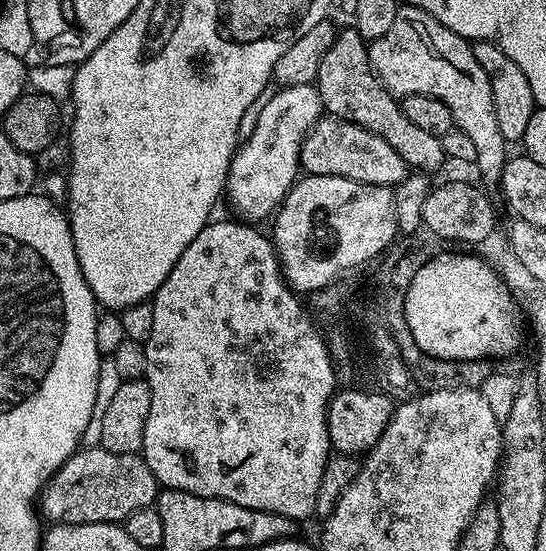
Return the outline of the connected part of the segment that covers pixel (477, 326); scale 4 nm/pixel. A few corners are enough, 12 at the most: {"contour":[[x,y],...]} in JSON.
{"contour":[[473,252],[438,253],[404,299],[440,360],[510,357],[523,310]]}

